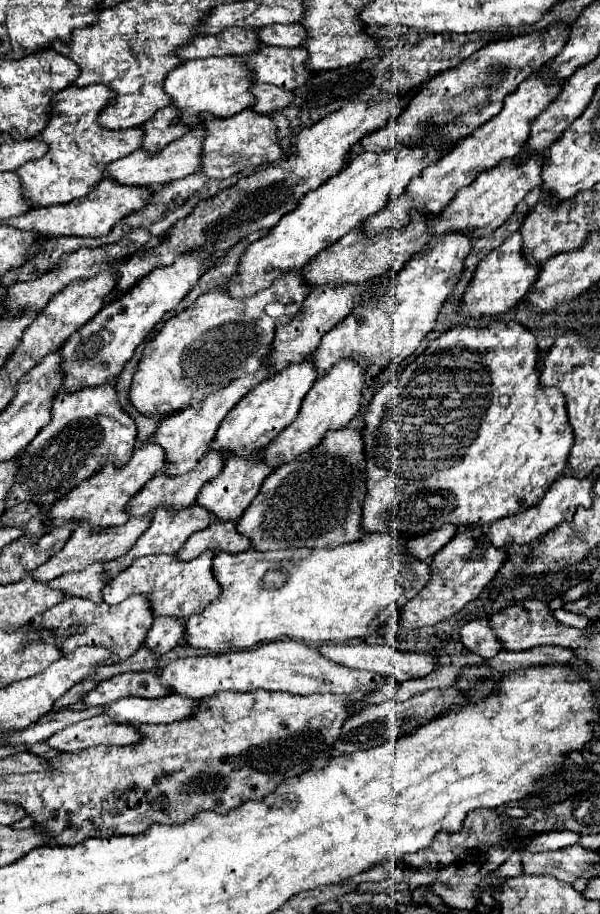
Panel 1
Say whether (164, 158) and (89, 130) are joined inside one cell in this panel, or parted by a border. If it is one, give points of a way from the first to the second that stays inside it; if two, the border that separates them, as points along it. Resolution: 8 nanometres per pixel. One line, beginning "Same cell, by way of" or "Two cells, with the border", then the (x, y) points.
Two cells, with the border (105, 177), (104, 168), (109, 163), (122, 159), (124, 156), (130, 155), (133, 151), (140, 148)

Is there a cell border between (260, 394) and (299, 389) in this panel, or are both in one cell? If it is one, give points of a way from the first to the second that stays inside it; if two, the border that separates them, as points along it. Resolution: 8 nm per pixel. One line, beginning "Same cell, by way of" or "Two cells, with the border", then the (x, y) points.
Same cell, by way of (295, 386)

